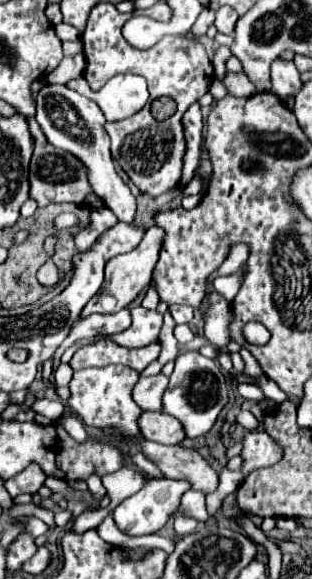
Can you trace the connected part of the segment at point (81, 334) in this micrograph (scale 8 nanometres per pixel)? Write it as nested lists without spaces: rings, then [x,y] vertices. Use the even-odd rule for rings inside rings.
[[[120,309],[118,313],[110,313],[110,315],[90,315],[80,319],[74,329],[70,331],[70,335],[64,339],[64,343],[60,345],[60,349],[54,354],[53,370],[55,371],[60,364],[60,358],[64,349],[68,349],[70,345],[74,345],[74,341],[78,339],[90,339],[94,335],[110,335],[110,333],[120,333],[124,329],[128,329],[132,323],[130,317],[130,309]]]

